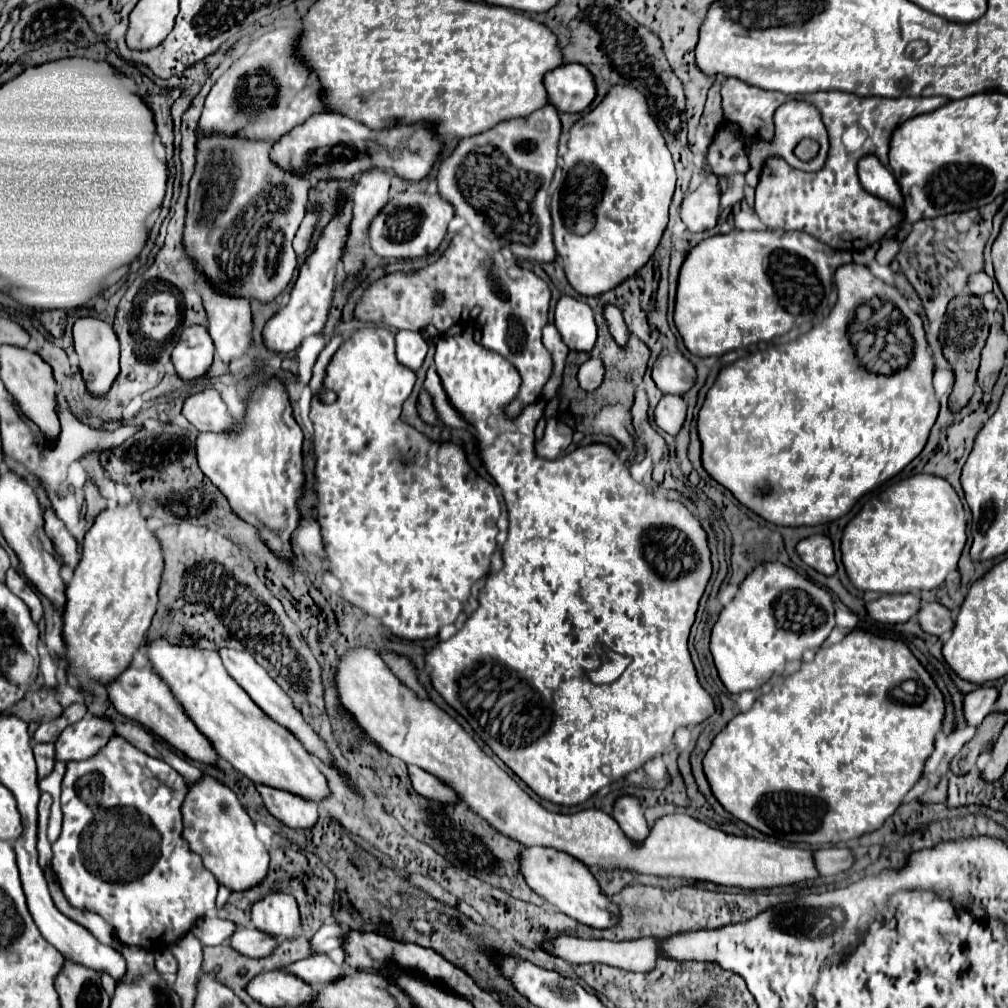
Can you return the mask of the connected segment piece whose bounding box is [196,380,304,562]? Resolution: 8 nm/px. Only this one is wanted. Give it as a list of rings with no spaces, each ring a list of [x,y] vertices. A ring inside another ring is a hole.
[[[270,380],[264,388],[256,388],[252,392],[252,398],[248,400],[248,412],[246,422],[242,424],[240,434],[222,436],[222,434],[198,434],[196,436],[196,454],[198,454],[198,466],[216,484],[216,488],[224,494],[228,500],[232,512],[242,518],[244,522],[252,524],[258,530],[260,540],[266,544],[266,548],[284,562],[294,560],[290,536],[300,526],[302,514],[300,514],[300,498],[304,496],[304,466],[302,466],[302,430],[296,424],[288,400],[286,388],[280,384],[280,380]]]

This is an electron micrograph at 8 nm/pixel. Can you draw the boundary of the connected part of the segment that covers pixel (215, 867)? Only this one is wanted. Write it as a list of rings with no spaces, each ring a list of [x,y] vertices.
[[[204,776],[198,784],[190,786],[182,806],[182,816],[184,838],[196,854],[210,856],[202,860],[204,866],[214,874],[218,884],[226,886],[230,892],[244,892],[264,882],[264,878],[268,876],[270,856],[256,836],[254,822],[230,788],[222,786],[212,776]]]

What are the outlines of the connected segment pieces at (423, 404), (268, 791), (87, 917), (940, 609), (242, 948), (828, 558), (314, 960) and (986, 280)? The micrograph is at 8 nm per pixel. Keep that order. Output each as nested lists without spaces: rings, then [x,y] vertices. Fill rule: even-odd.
[[[420,392],[420,398],[418,398],[418,414],[424,422],[428,424],[438,424],[438,418],[436,418],[436,412],[432,410],[432,400],[428,398],[428,394]]]
[[[262,784],[258,786],[258,792],[264,800],[266,810],[276,820],[286,824],[288,828],[294,828],[294,830],[314,828],[314,824],[318,820],[318,804],[316,802],[308,802],[290,792],[268,788]]]
[[[50,880],[48,886],[50,886],[52,900],[54,900],[56,908],[58,908],[62,914],[66,914],[70,920],[86,926],[86,930],[88,930],[90,934],[94,934],[102,944],[108,944],[108,946],[112,946],[112,948],[118,946],[118,942],[116,942],[116,938],[114,938],[114,930],[106,924],[106,920],[104,920],[100,914],[94,914],[94,912],[90,912],[90,910],[74,908],[74,906],[64,898],[64,894],[62,894],[62,890],[60,890],[60,886],[58,886],[56,880]]]
[[[938,602],[924,604],[922,610],[918,612],[918,622],[920,622],[924,632],[934,634],[934,636],[940,636],[940,634],[948,632],[954,626],[952,612],[946,606],[938,604]]]
[[[240,928],[228,938],[228,946],[250,958],[264,958],[274,950],[276,940],[254,928]]]
[[[824,534],[808,536],[798,542],[796,552],[802,558],[802,562],[806,562],[814,570],[818,570],[826,576],[832,576],[836,572],[834,550],[832,550],[832,542],[828,536],[824,536]]]
[[[320,954],[320,956],[310,956],[304,960],[298,960],[290,966],[284,968],[288,974],[294,974],[296,978],[302,978],[304,982],[308,982],[308,986],[318,988],[324,986],[336,978],[342,976],[338,964],[334,964],[328,956]]]
[[[984,270],[970,276],[970,288],[972,288],[972,294],[976,294],[976,296],[988,294],[992,290],[992,286],[994,286],[994,278],[990,278]]]

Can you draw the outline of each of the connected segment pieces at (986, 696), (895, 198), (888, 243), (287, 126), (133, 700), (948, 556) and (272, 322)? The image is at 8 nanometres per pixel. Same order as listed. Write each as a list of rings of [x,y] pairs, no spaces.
[[[980,686],[978,690],[970,692],[964,698],[964,714],[966,714],[968,724],[978,726],[986,714],[994,712],[996,700],[998,700],[998,688]]]
[[[864,156],[858,162],[858,176],[860,176],[862,186],[872,196],[878,196],[878,198],[890,202],[892,206],[896,206],[904,212],[904,198],[900,194],[900,186],[896,182],[896,178],[892,176],[892,172],[880,164],[880,160],[876,160],[874,156]]]
[[[896,236],[884,240],[876,252],[876,262],[878,264],[890,264],[894,260],[894,256],[898,254],[898,250],[900,250],[900,242],[896,240]]]
[[[278,28],[254,40],[212,86],[198,122],[198,132],[224,132],[258,140],[278,140],[294,126],[304,124],[306,118],[320,110],[324,112],[316,74],[294,56],[298,34],[296,28]]]
[[[130,666],[106,690],[108,690],[108,696],[110,696],[112,704],[114,704],[114,708],[120,714],[124,714],[124,716],[128,716],[132,720],[138,720],[142,726],[146,726],[148,730],[158,734],[164,742],[168,742],[174,750],[180,750],[190,760],[200,762],[200,764],[218,766],[218,752],[214,750],[212,742],[196,728],[192,718],[186,716],[184,708],[174,698],[172,690],[160,680],[158,674],[154,674],[148,668],[134,668],[134,666]]]
[[[916,474],[870,496],[862,510],[846,524],[840,550],[848,578],[858,590],[904,594],[938,588],[946,576],[956,570],[964,544],[966,512],[956,490],[952,490],[952,484],[944,482],[944,478],[936,478],[934,474]]]
[[[340,210],[340,214],[324,228],[322,238],[316,244],[316,250],[306,258],[306,262],[300,266],[298,280],[290,292],[290,300],[286,306],[282,306],[264,326],[262,338],[264,346],[278,354],[288,354],[300,346],[300,342],[308,336],[318,334],[326,324],[326,314],[330,308],[330,298],[334,290],[334,278],[336,268],[342,256],[342,248],[348,236],[348,212]]]

